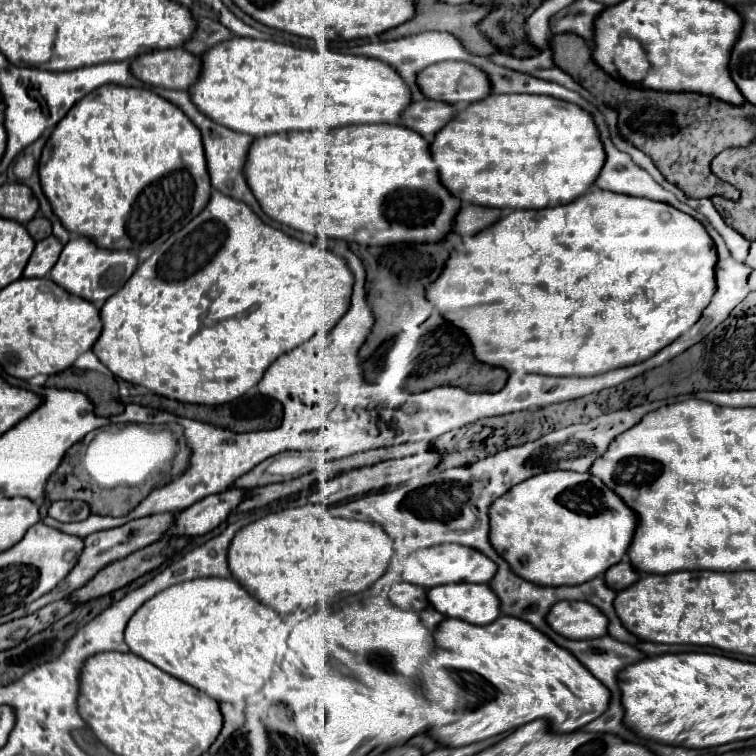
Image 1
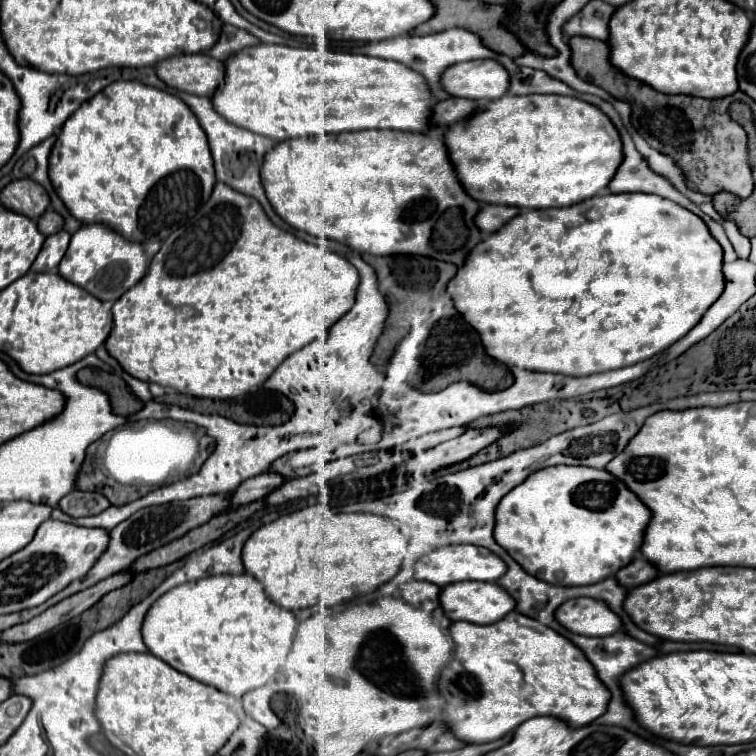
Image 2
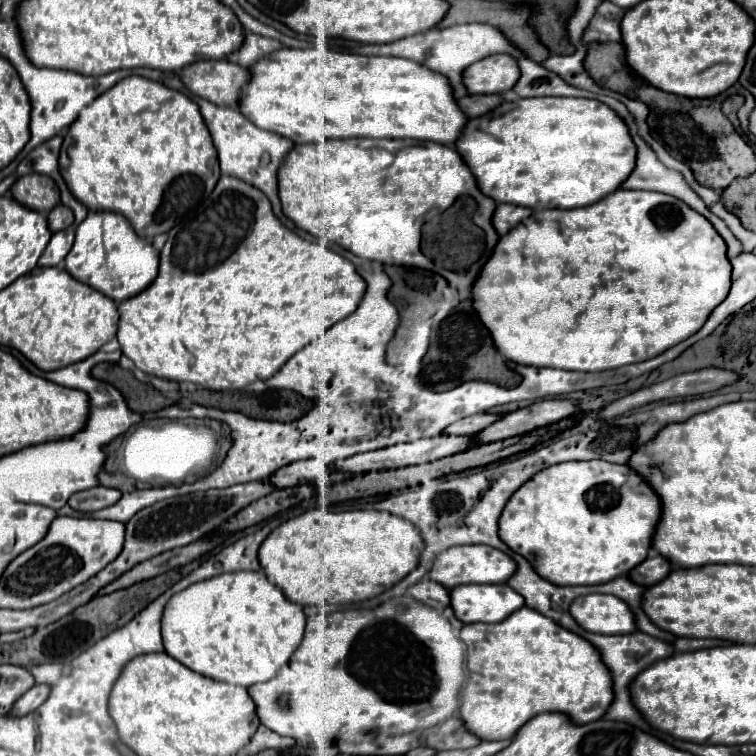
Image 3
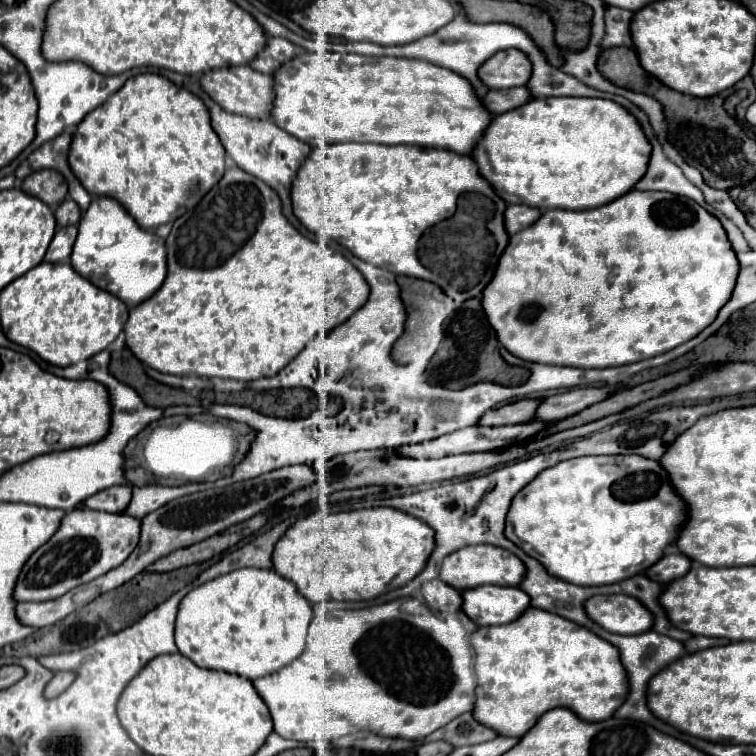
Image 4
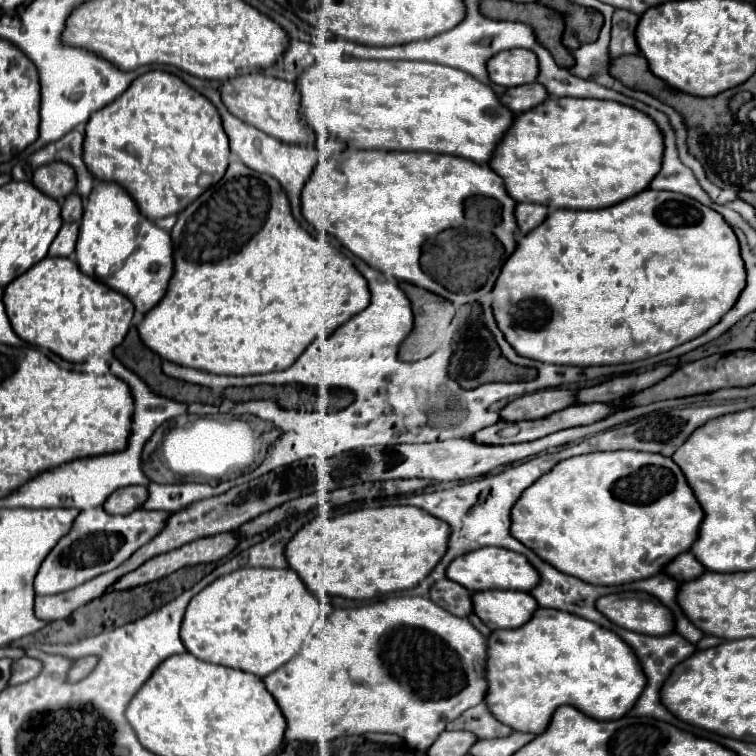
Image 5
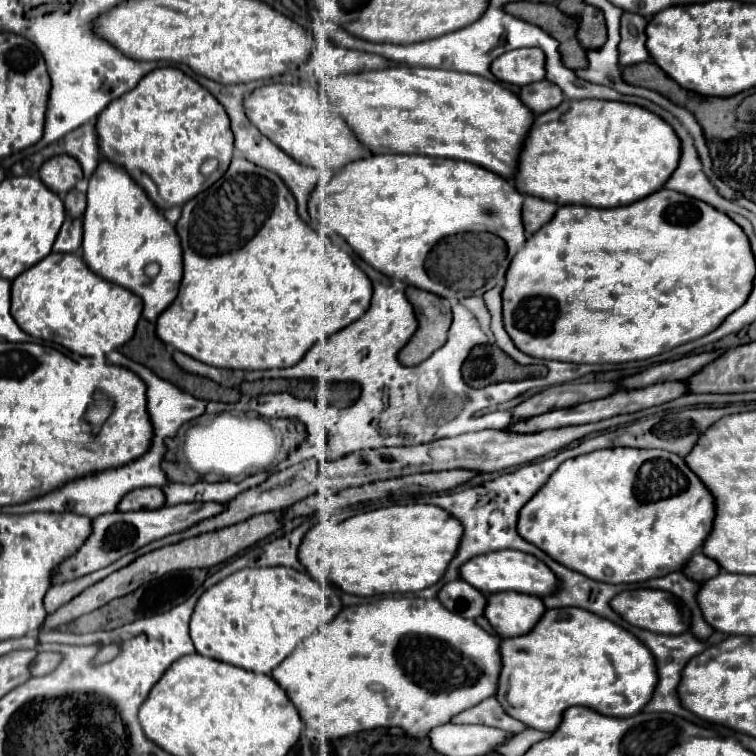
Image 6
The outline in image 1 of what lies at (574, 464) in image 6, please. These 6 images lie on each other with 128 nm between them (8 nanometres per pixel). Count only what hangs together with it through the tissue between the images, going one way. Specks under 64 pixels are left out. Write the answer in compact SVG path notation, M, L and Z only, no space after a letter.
M544 472L510 488L490 506L490 542L510 568L540 586L574 586L618 564L632 544L638 516L590 472Z

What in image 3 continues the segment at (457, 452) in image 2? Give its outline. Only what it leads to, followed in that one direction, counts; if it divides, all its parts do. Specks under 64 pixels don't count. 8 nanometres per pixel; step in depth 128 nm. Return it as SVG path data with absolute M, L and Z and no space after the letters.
M560 398L538 400L526 408L506 414L504 420L494 422L484 432L478 432L476 442L488 444L488 442L512 438L518 434L526 434L530 430L560 422L562 418L568 418L574 412L576 412L576 400L560 400Z

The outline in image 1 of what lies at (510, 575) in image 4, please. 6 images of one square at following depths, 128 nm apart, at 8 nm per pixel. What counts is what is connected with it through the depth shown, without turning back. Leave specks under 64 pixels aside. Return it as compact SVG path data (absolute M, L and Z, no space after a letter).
M440 544L432 548L422 548L412 552L406 558L402 580L410 584L420 584L424 588L434 588L440 584L452 584L452 582L490 582L496 574L496 564L488 560L480 550L460 546L460 544Z

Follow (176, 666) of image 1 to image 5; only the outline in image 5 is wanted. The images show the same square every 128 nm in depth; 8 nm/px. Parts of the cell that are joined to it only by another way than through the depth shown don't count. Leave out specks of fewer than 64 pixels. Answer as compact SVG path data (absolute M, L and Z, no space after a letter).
M242 568L214 580L190 600L182 620L180 638L186 650L204 662L238 668L264 678L300 652L304 638L308 636L312 624L320 618L320 614L320 600L314 592L310 592L310 588L304 586L304 582L294 570Z

